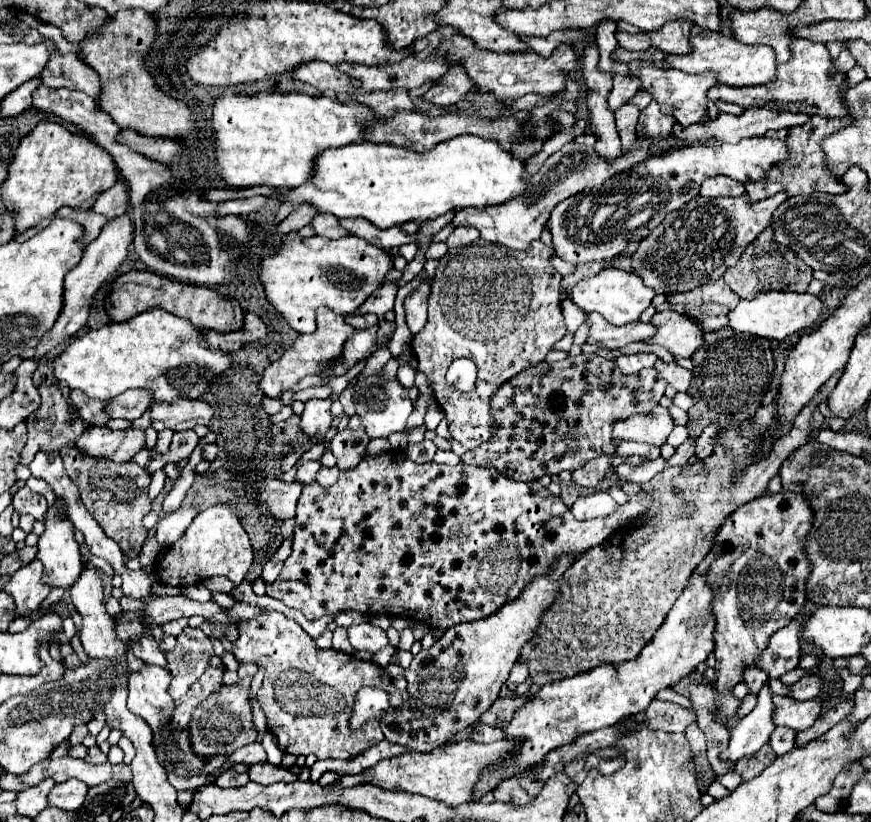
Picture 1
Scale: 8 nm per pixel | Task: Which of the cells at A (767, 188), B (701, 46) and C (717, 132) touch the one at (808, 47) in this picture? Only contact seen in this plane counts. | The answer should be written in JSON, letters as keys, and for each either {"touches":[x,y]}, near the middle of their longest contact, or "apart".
{"A":{"touches":[828,116]},"B":{"touches":[750,85]},"C":{"touches":[779,110]}}

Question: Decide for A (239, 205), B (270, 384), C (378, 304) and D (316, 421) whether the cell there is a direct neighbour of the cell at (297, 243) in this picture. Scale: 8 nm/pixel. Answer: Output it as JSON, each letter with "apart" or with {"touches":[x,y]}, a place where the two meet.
{"A":"apart","B":{"touches":[315,317]},"C":{"touches":[367,297]},"D":"apart"}

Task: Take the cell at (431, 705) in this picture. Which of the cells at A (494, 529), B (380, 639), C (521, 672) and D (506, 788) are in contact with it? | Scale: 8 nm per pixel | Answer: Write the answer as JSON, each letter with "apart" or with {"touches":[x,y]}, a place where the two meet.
{"A":{"touches":[514,598]},"B":"apart","C":{"touches":[509,672]},"D":"apart"}

